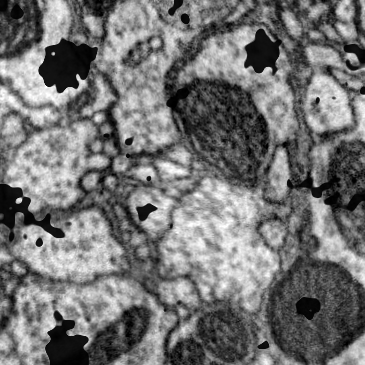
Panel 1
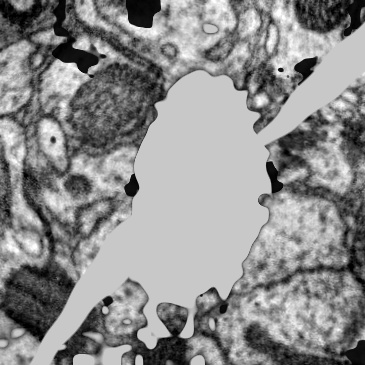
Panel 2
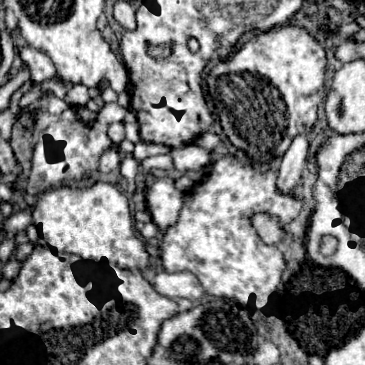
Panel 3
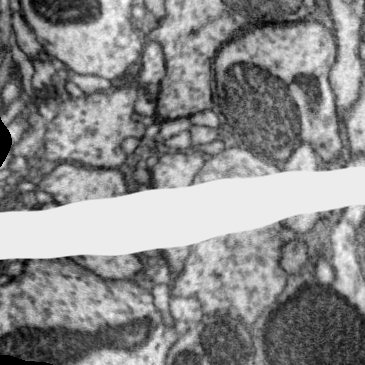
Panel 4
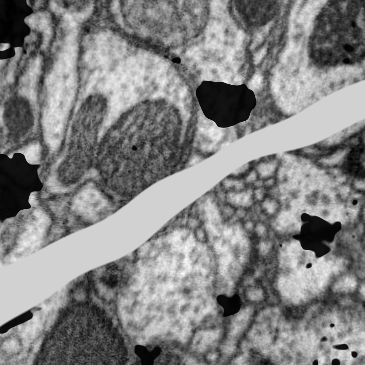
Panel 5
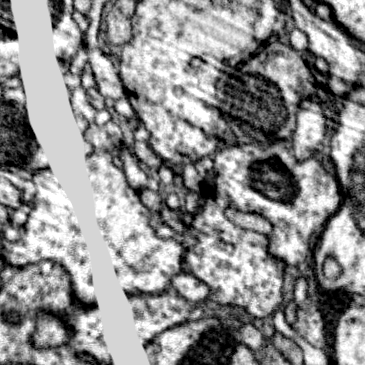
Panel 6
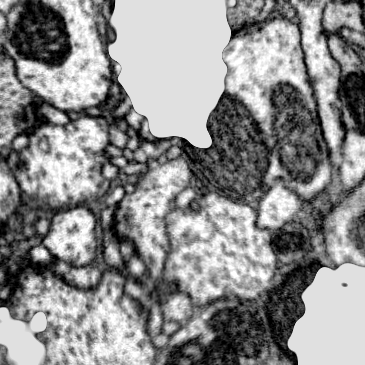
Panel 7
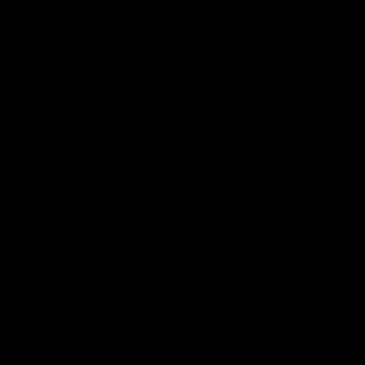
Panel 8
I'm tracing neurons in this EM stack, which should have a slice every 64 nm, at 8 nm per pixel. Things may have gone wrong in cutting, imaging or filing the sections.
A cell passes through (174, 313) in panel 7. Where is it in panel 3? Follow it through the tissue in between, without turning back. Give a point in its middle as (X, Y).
(184, 285)

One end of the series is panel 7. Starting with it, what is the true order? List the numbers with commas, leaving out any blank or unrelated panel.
7, 5, 4, 1, 3, 2, 6

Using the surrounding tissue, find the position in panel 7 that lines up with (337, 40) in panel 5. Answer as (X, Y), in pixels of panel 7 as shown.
(45, 39)

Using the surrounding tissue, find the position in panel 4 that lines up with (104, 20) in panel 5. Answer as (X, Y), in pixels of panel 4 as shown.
(315, 13)

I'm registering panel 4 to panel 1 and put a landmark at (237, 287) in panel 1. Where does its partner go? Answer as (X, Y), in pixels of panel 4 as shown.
(239, 301)

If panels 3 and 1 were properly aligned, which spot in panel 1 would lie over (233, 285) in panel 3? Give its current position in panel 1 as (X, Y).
(228, 289)

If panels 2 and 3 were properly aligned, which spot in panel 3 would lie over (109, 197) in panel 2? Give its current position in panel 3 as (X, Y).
(242, 207)

